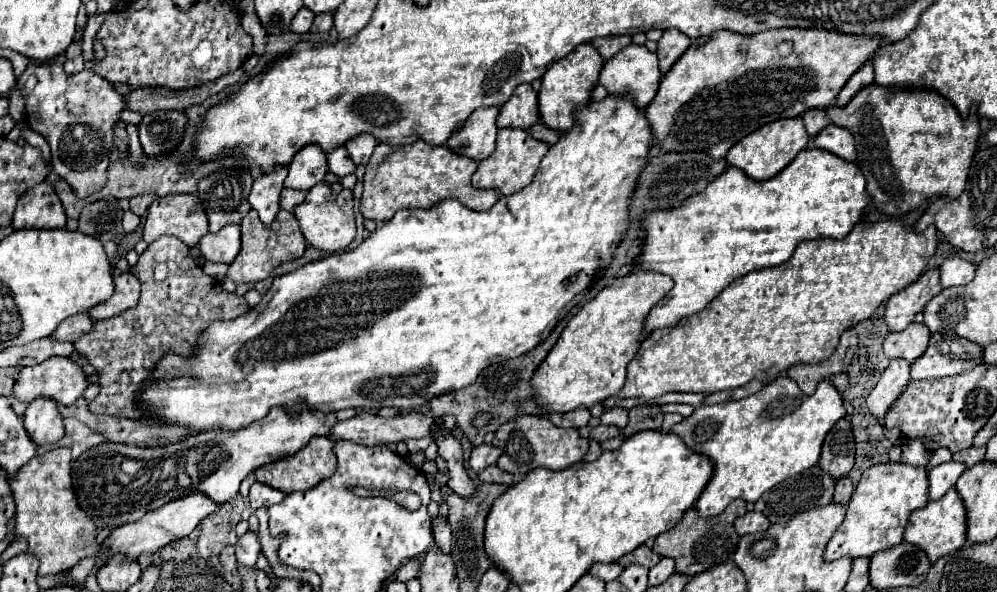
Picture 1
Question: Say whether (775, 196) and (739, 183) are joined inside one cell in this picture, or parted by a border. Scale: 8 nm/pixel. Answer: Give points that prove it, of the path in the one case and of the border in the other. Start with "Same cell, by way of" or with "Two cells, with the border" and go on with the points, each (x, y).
Same cell, by way of (754, 201)

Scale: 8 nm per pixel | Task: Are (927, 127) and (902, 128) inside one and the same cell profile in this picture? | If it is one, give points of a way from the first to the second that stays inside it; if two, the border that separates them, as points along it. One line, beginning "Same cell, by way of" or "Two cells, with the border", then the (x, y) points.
Same cell, by way of (914, 124)

